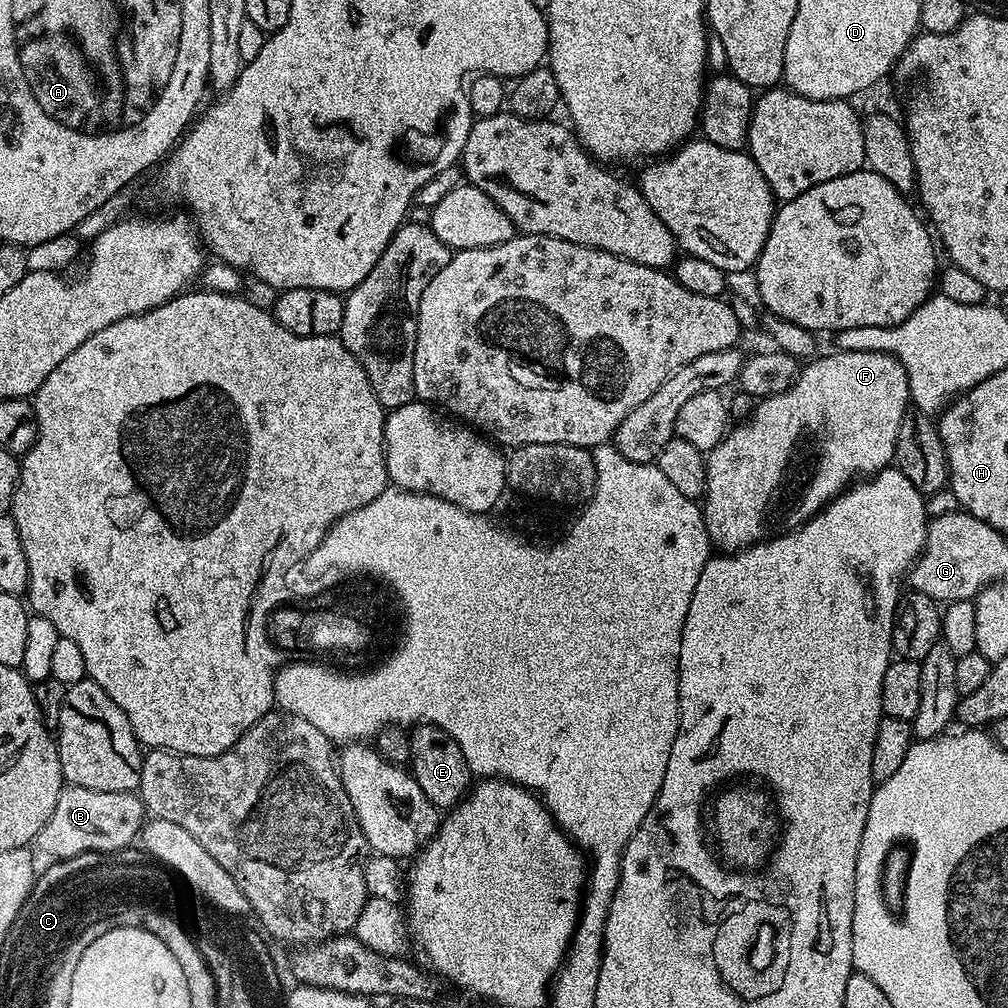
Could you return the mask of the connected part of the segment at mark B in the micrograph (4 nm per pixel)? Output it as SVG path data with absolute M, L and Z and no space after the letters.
M65 785L59 794L54 814L36 839L51 859L64 859L83 852L109 852L133 843L146 823L144 801L136 792L99 792Z

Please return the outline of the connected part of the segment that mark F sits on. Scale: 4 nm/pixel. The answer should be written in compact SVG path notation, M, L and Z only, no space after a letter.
M833 351L833 356L820 356L817 360L805 363L800 369L800 375L796 377L790 387L782 390L782 394L763 397L760 404L752 412L752 417L745 424L740 424L731 429L720 445L712 452L707 453L708 488L702 497L702 511L704 525L708 531L709 541L716 544L720 550L739 550L749 548L752 544L758 544L769 534L783 534L805 524L809 518L815 516L826 507L830 501L841 492L845 491L853 482L861 478L871 478L883 468L889 467L896 459L896 441L900 439L900 427L904 417L910 408L908 394L908 379L902 362L891 356L888 352L841 352Z

